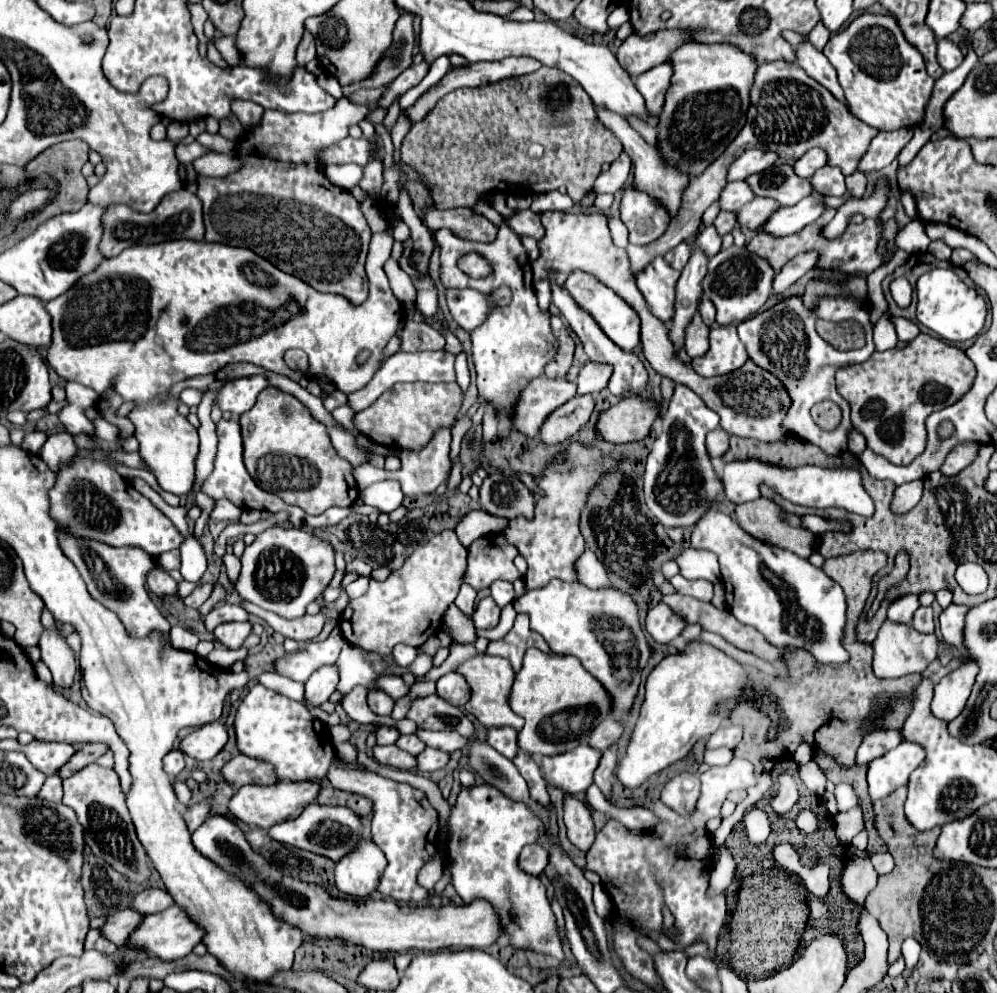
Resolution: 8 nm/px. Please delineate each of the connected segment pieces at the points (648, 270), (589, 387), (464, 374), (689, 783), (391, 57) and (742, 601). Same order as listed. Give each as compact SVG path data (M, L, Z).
M656 256L644 270L638 272L636 284L644 294L648 308L654 316L668 322L674 308L674 284L678 280L678 272L672 270L662 256Z
M588 362L578 374L578 394L598 394L608 386L612 376L610 364Z
M461 352L456 355L455 372L456 382L462 389L463 393L465 393L470 385L470 372L467 363L467 355L465 352Z
M682 772L674 776L662 790L660 800L674 808L676 812L692 812L700 796L700 776L692 772Z
M402 14L396 28L394 28L394 42L390 46L390 52L386 52L386 56L380 60L374 76L370 76L370 80L364 80L362 84L342 88L344 96L356 92L358 88L376 88L376 86L382 86L382 84L390 84L402 70L406 70L412 64L410 34L414 34L412 16Z
M716 506L708 508L708 512L696 522L690 540L692 540L692 548L710 550L718 556L722 582L726 584L724 586L726 606L736 616L736 620L740 620L742 624L754 626L758 632L764 634L764 638L770 644L778 648L786 648L786 646L806 648L808 652L812 652L812 656L820 664L828 664L828 662L844 664L848 660L848 652L840 644L842 630L846 624L846 598L844 598L842 588L832 578L828 578L822 572L822 568L812 566L808 560L796 556L790 550L766 544L750 536L746 530L740 528L740 524L734 518L730 518Z

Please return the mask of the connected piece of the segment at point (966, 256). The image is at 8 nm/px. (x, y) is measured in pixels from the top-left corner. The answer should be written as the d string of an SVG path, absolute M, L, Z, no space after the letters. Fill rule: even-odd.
M962 248L952 250L952 258L950 258L950 262L952 262L954 266L964 266L964 264L970 262L970 260L978 260L976 254L972 254L970 250L962 250Z

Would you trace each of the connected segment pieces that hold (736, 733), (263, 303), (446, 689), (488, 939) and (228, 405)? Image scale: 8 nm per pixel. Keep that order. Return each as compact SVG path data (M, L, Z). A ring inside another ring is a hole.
M720 726L714 736L708 738L706 742L706 748L720 748L720 746L726 746L726 748L734 748L738 742L742 740L742 728L738 726Z
M390 232L372 234L365 263L370 294L360 306L350 304L338 294L316 292L302 280L280 272L268 260L262 260L244 248L204 240L170 240L130 246L122 250L120 256L102 260L94 272L82 276L68 292L46 304L54 330L46 362L62 380L90 386L98 394L112 388L124 400L132 400L146 408L152 406L158 394L168 392L176 382L198 374L216 374L220 368L234 362L250 362L298 382L304 374L299 372L298 375L297 371L289 369L282 356L288 348L302 348L308 354L311 375L324 374L344 394L356 392L366 386L380 368L384 348L396 334L402 318L402 306L392 294L384 272L386 260L391 256L392 242L394 238ZM156 328L164 352L158 352L156 348ZM360 350L372 352L362 366L356 364L356 354Z
M454 672L438 678L436 694L458 708L462 708L466 704L466 700L470 698L470 690L466 688L466 680L462 680L462 676L458 676Z
M210 816L194 834L192 844L202 856L212 860L224 872L242 880L254 890L260 900L270 904L274 916L286 920L290 926L300 928L308 936L316 938L340 938L346 944L364 946L376 952L432 952L440 948L486 948L498 942L504 932L498 924L498 916L484 900L476 900L468 906L398 906L390 900L366 900L354 902L352 898L330 896L318 884L306 884L292 876L284 876L264 856L254 852L244 838L244 832L226 816Z
M264 374L242 376L236 380L230 380L218 394L218 406L220 410L228 410L232 414L244 414L254 406L256 396L266 386L268 386L268 380Z

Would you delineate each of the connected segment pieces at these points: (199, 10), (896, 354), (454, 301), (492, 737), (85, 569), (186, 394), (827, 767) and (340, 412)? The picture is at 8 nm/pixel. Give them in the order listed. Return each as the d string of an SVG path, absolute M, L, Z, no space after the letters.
M190 4L190 12L192 12L192 24L194 24L194 32L196 32L196 36L200 38L200 42L208 44L208 38L206 38L206 36L204 36L204 32L202 32L204 22L208 20L206 10L204 10L202 6L194 6L194 4Z
M920 334L904 348L874 352L862 364L840 368L836 386L850 404L852 424L864 434L866 446L894 464L908 464L926 448L926 416L960 400L974 374L974 364L960 348Z
M498 288L494 294L486 296L476 290L446 290L446 302L448 310L458 326L472 332L486 320L492 304L508 304L510 302L510 290Z
M488 728L486 732L486 742L496 748L500 754L504 754L506 758L514 758L518 752L518 744L516 744L516 730L514 728Z
M58 532L62 552L74 562L88 592L102 606L112 610L124 624L128 636L146 638L150 632L158 632L166 644L170 644L170 624L148 598L146 592L146 572L154 568L152 556L146 556L140 548L112 548L108 544L96 544L96 540L78 540L66 532Z
M186 388L186 390L180 394L180 402L184 402L186 406L198 406L200 400L202 400L202 392L200 392L200 390Z
M814 752L814 760L822 766L822 770L826 772L826 776L834 782L846 782L850 784L856 794L858 794L858 800L860 800L860 808L862 808L862 814L864 814L864 826L866 830L870 832L870 840L876 840L876 842L870 842L868 848L878 848L882 844L882 840L876 836L876 830L874 830L874 812L872 812L872 800L866 792L866 766L850 766L850 768L838 768L838 764L834 764L834 760L826 754L820 754L820 752Z
M350 404L338 406L338 408L332 412L332 416L334 416L334 420L336 420L336 422L340 422L342 426L346 426L346 428L354 428L354 424L352 424L354 412L350 410Z

